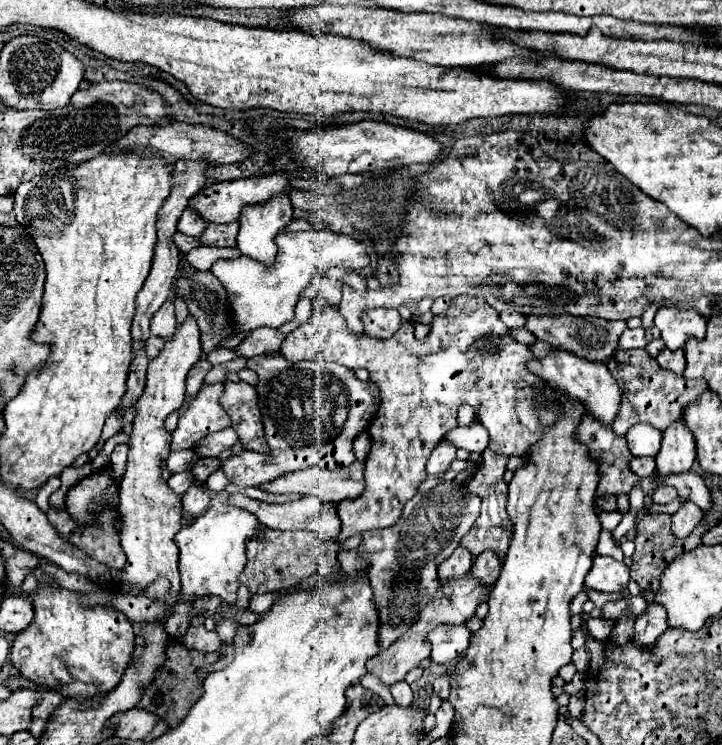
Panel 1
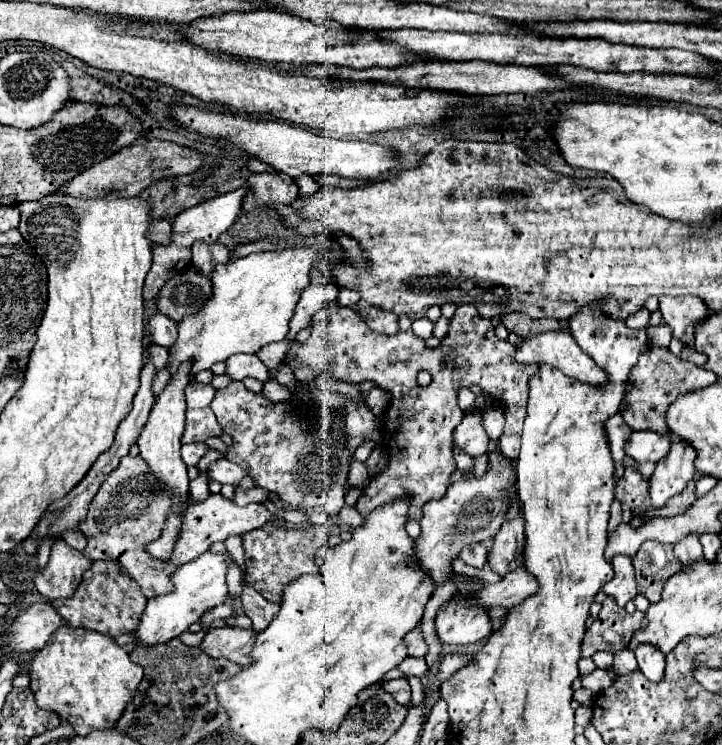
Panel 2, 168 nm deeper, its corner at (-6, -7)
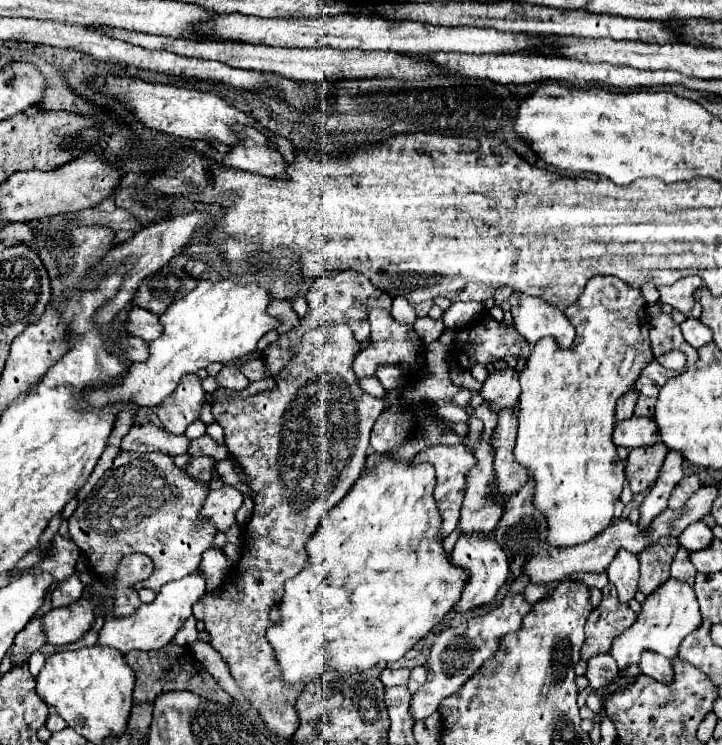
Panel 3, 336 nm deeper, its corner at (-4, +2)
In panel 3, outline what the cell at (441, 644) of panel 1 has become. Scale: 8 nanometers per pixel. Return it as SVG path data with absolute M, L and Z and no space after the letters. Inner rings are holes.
M472 533L472 535L460 535L460 539L454 545L454 553L452 553L452 563L456 563L458 567L466 567L470 571L470 581L464 585L462 597L456 603L458 611L468 611L472 607L484 605L494 601L498 589L506 583L506 577L510 573L508 567L508 557L504 555L502 547L496 543L496 539L492 539L492 533Z

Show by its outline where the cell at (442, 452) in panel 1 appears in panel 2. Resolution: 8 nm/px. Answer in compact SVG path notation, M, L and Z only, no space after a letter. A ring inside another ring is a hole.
M478 410L464 416L464 420L454 430L454 440L452 442L454 442L454 446L462 448L464 454L468 454L472 458L482 456L486 452L486 446L488 446L490 440L488 440L488 436L484 432Z

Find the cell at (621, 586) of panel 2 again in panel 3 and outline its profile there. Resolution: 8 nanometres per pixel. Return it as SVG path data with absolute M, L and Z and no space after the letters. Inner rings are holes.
M618 551L616 559L610 563L606 569L610 581L618 589L618 597L628 603L636 591L638 591L638 577L640 577L640 567L638 567L638 557L630 551Z

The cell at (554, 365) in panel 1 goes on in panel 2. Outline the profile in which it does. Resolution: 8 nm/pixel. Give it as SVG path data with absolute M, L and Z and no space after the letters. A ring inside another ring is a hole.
M544 332L538 336L530 336L522 342L522 346L516 348L516 360L524 362L524 364L550 364L554 368L558 368L560 372L564 372L566 376L572 376L584 384L596 386L596 388L604 388L608 384L608 376L602 368L598 368L598 364L594 364L594 360L590 356L586 356L586 352L582 352L582 348L578 348L576 340L570 336L570 332Z

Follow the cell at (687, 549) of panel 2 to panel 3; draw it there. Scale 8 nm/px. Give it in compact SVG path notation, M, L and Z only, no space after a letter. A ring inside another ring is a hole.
M680 547L680 551L678 551L678 553L676 553L676 557L674 557L674 563L672 563L670 575L672 575L672 579L678 579L678 581L684 581L684 583L694 585L696 569L692 567L692 563L690 563L688 555L690 555L690 553L688 553L684 547Z

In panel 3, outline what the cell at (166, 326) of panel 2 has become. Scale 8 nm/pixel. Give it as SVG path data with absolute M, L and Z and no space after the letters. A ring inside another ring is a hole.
M140 307L130 309L130 313L126 317L126 323L124 323L124 329L130 335L136 335L144 341L152 341L162 333L162 325L158 321L158 315L150 313L146 309L140 309Z

